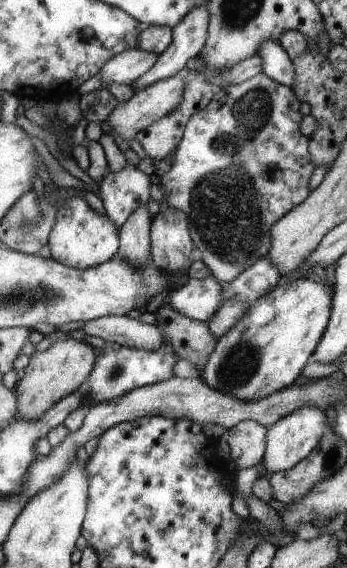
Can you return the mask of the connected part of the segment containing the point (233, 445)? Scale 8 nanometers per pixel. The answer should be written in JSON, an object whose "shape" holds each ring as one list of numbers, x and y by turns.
{"shape":[[246,419,229,429,228,444,233,464,238,468,257,465,265,456,268,428,262,423]]}

